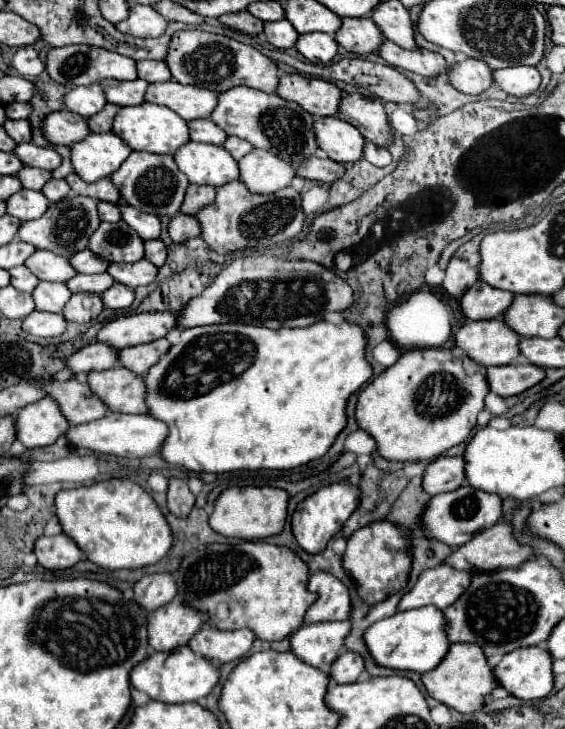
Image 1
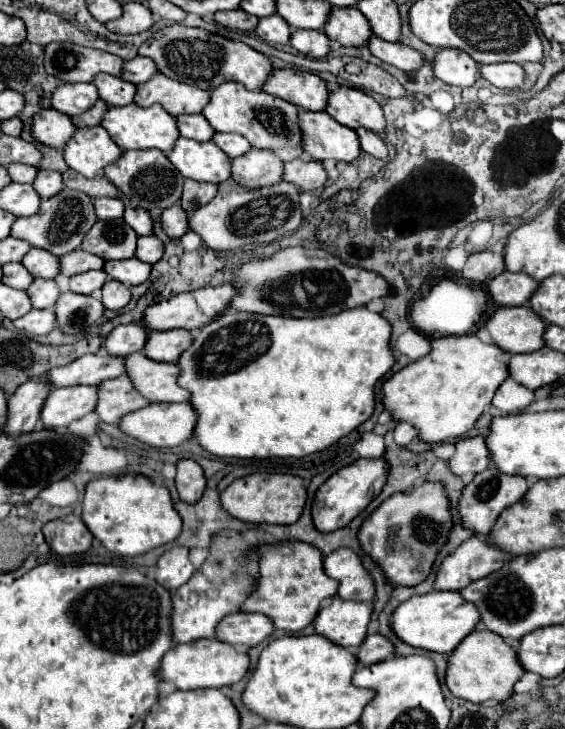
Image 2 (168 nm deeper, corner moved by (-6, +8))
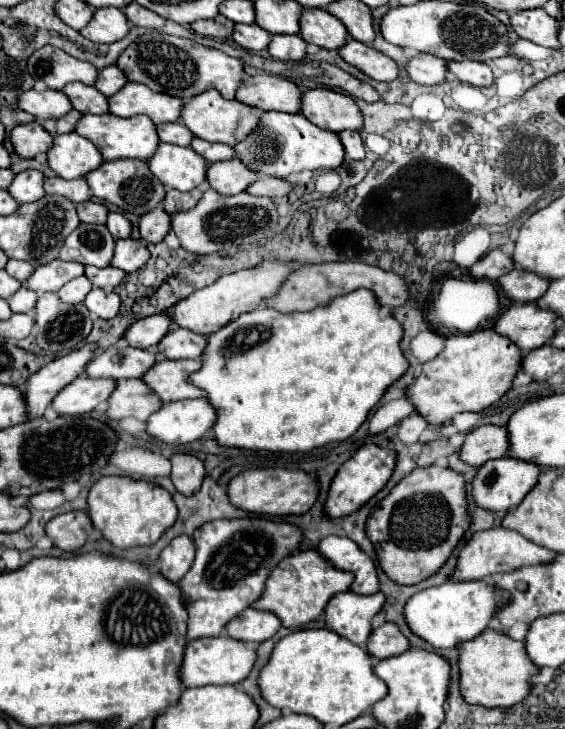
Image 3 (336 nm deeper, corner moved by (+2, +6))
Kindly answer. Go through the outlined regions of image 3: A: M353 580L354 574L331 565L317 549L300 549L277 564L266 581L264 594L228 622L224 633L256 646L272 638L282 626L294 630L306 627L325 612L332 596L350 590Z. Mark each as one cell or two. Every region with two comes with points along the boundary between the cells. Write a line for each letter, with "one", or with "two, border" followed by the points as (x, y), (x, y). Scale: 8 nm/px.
A: two, border (251, 606), (257, 609), (269, 610), (283, 625)

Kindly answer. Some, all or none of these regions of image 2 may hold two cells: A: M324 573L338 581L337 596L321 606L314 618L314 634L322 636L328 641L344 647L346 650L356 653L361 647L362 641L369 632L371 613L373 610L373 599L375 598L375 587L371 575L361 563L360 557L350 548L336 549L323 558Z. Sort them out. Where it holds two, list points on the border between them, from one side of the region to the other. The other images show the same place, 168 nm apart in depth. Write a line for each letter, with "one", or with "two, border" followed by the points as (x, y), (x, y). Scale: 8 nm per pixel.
A: two, border (337, 597), (342, 597), (345, 600), (372, 601)

